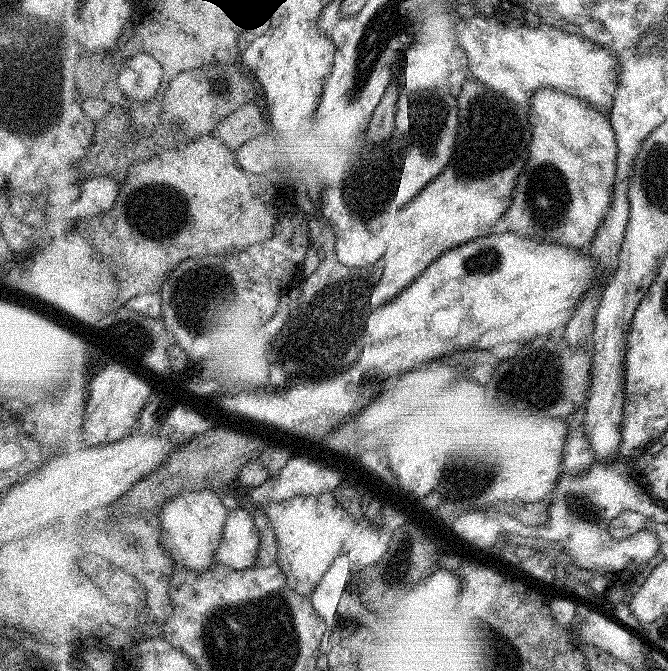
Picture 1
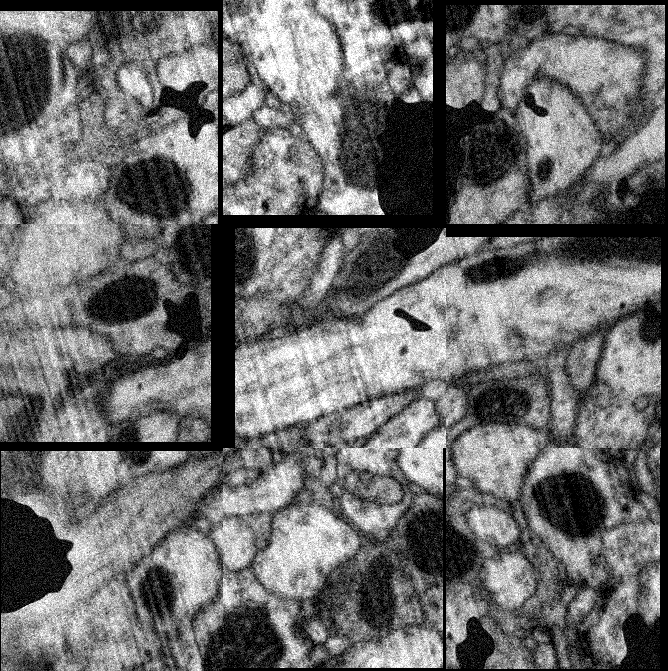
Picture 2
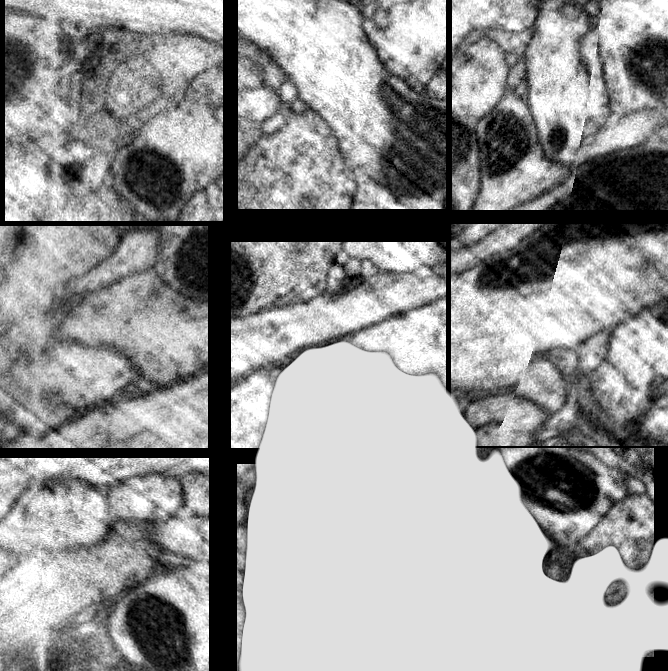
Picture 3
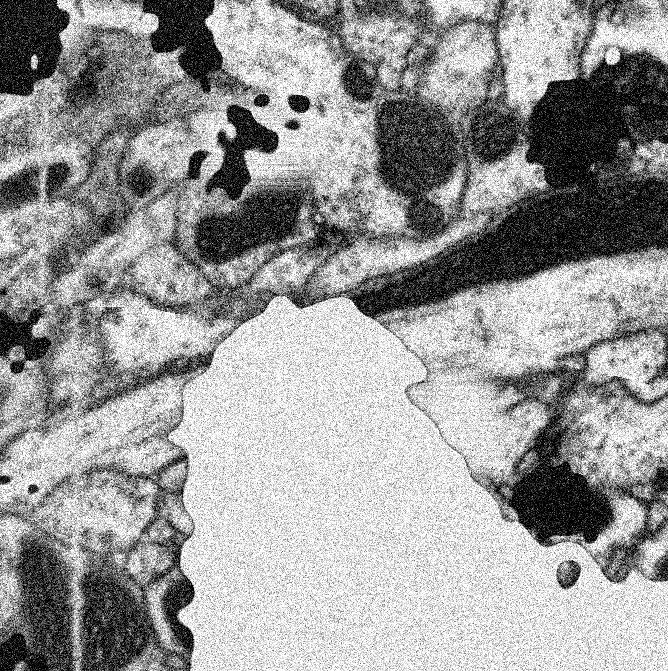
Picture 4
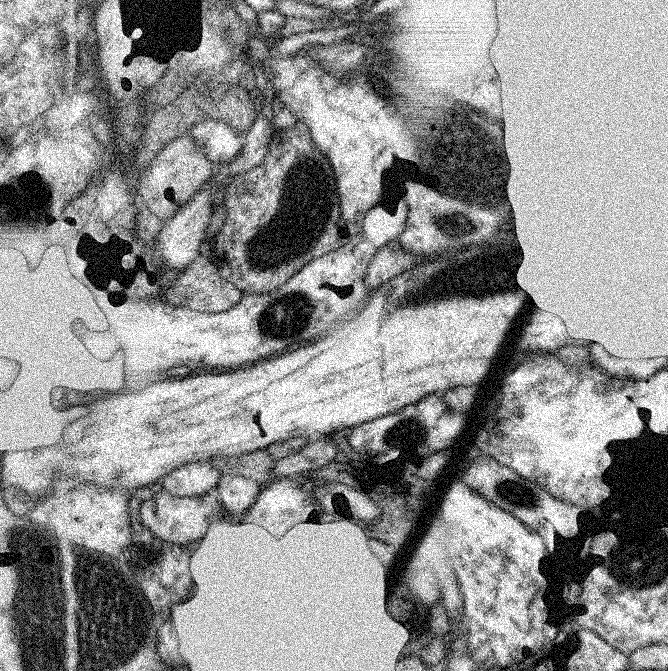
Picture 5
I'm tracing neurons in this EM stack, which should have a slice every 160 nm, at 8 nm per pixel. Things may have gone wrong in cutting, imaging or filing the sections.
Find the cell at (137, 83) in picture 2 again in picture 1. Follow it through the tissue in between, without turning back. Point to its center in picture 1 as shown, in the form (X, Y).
(140, 79)

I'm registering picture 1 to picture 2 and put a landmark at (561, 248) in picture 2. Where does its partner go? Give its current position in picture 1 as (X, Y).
(579, 233)

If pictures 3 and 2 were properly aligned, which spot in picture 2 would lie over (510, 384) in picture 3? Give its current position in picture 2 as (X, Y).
(503, 380)

